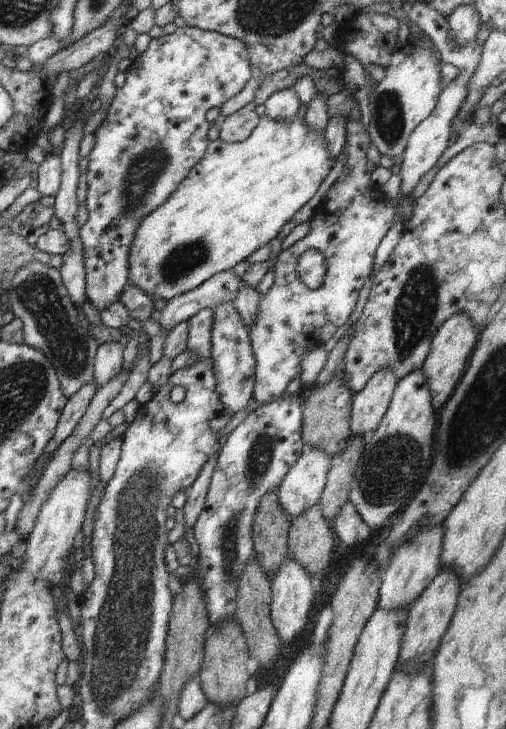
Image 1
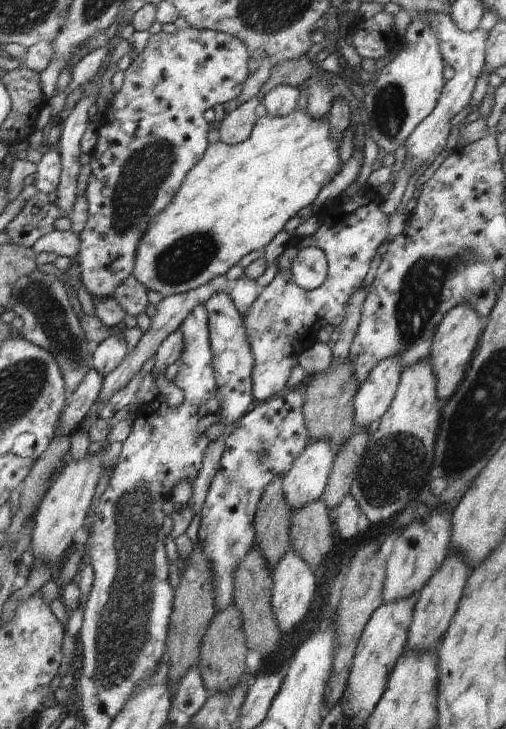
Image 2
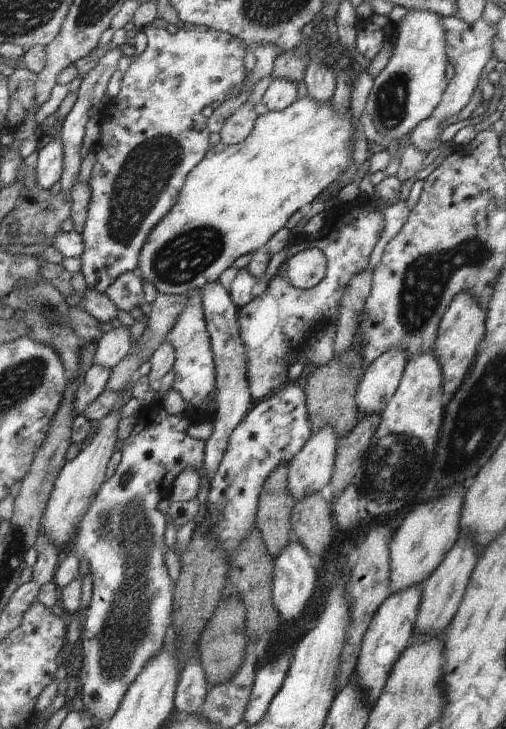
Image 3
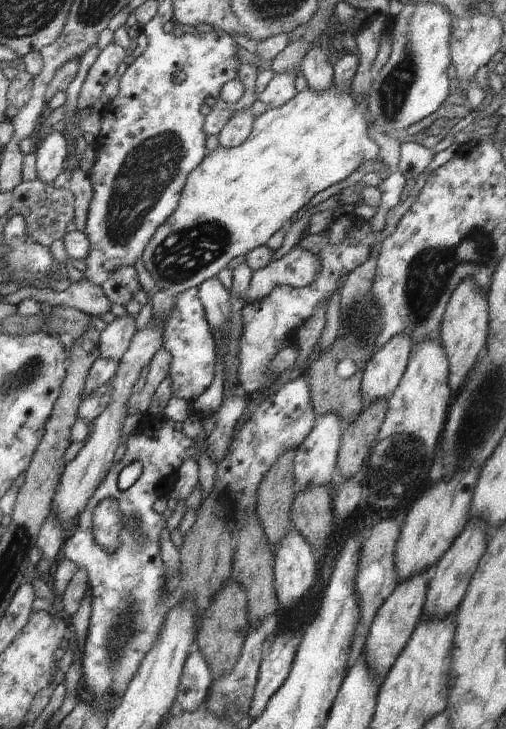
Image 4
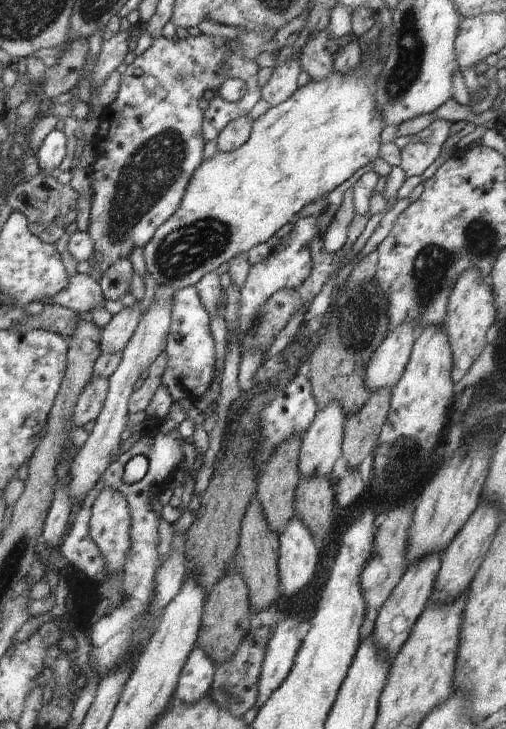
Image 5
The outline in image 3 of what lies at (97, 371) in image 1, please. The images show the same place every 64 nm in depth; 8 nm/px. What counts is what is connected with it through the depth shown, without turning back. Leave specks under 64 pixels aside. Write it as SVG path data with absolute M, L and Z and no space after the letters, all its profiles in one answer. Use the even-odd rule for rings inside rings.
M123 324L105 332L96 342L92 364L113 369L133 348L130 327Z

